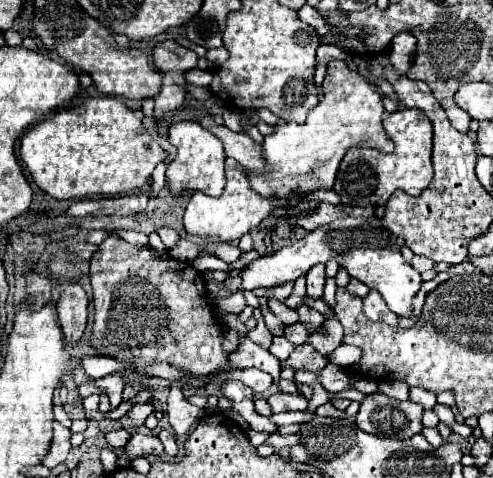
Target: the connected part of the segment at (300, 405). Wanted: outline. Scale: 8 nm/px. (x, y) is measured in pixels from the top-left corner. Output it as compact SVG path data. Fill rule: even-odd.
M297 392L297 394L271 394L269 398L269 404L273 408L273 414L279 414L279 412L289 412L289 410L307 410L307 398Z

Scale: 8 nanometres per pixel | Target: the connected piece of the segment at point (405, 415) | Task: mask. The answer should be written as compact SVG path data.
M373 392L361 402L361 410L355 416L355 422L359 428L375 436L411 438L423 428L421 414L421 404L401 402L381 392Z

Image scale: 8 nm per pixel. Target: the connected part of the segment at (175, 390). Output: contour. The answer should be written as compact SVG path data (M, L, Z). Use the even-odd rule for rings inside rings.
M173 382L173 388L171 388L171 394L167 400L167 415L169 418L169 424L171 430L181 436L181 434L187 434L189 428L199 422L203 416L205 416L205 410L189 404L183 396L183 382Z

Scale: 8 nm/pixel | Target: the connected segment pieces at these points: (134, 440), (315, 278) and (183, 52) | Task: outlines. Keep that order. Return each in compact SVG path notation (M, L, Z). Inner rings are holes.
M133 434L123 452L129 460L133 460L137 456L161 456L163 454L163 444L159 442L159 438L155 434L151 434L151 436Z
M319 264L307 272L307 296L309 298L321 298L323 286L325 286L325 266Z
M165 40L153 48L153 64L159 72L185 74L197 66L197 54L189 48L179 46L175 40Z

